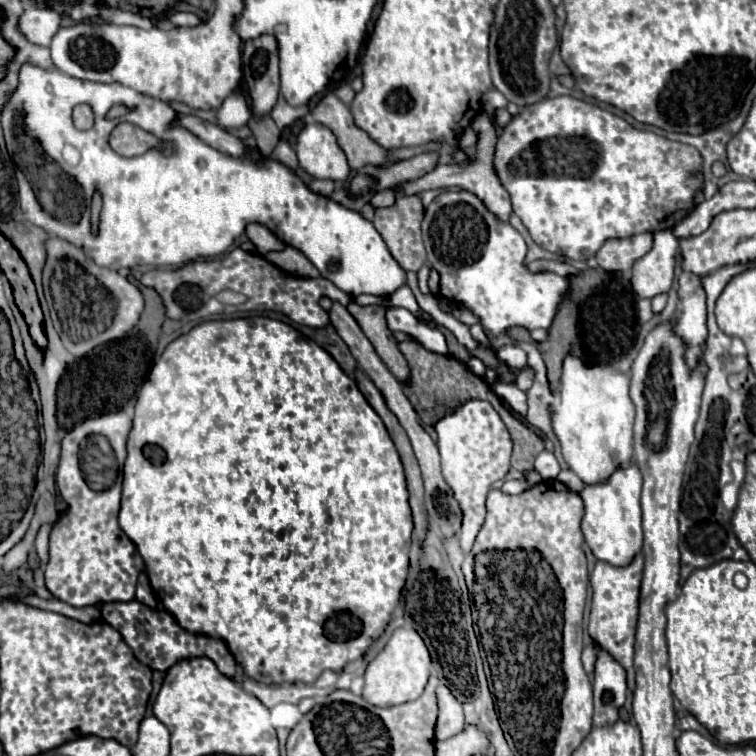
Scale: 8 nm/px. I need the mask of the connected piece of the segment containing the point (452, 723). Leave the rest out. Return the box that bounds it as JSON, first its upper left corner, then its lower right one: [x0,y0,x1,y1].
[435,687,465,740]

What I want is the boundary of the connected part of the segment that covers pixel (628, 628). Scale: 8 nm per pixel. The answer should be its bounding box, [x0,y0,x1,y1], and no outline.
[588,552,644,686]

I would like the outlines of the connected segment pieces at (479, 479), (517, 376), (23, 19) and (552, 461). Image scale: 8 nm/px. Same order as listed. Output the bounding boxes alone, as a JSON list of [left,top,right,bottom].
[[436,400,512,552],[508,366,534,392],[18,8,62,46],[534,452,560,480]]

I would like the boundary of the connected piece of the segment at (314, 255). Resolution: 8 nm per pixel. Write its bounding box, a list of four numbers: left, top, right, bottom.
[2,64,406,296]

